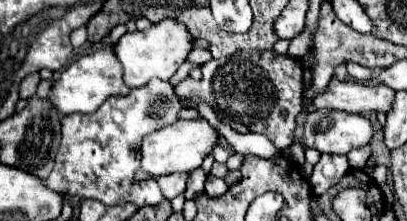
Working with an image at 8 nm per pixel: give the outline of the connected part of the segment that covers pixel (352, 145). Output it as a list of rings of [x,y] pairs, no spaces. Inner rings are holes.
[[[312,111],[308,115],[308,121],[302,129],[302,137],[292,143],[292,151],[287,152],[292,159],[302,165],[304,163],[304,151],[306,149],[316,149],[320,153],[348,153],[350,149],[358,149],[364,147],[372,137],[372,125],[366,117],[362,115],[350,115],[350,113],[342,113],[342,111]]]

